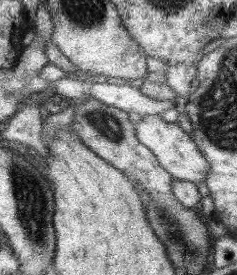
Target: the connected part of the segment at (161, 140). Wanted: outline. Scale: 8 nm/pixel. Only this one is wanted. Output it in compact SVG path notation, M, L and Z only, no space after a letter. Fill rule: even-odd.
M150 114L144 115L134 126L136 139L152 152L160 167L165 169L173 179L189 181L193 184L205 180L209 163L199 152L191 136L183 132L176 124L162 121L156 114Z

